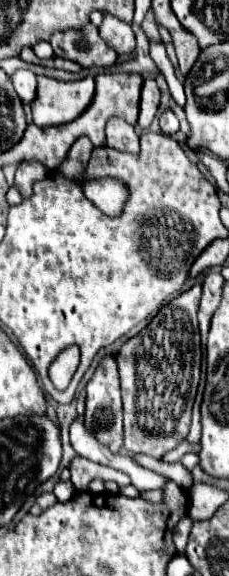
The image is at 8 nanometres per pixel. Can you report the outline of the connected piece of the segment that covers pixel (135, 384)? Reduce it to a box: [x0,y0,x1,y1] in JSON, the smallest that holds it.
[116,283,202,459]

